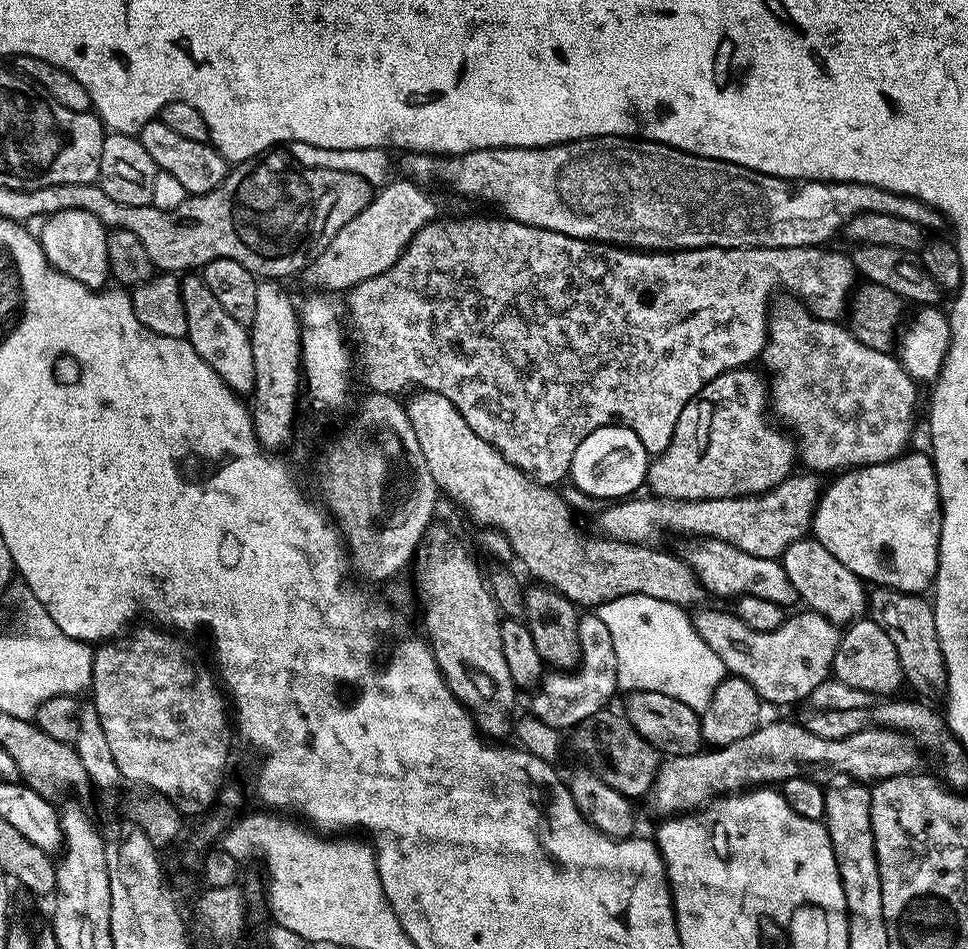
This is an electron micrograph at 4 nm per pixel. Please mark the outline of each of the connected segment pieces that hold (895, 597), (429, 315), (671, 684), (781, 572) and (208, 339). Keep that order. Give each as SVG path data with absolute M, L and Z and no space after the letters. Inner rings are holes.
M876 586L871 589L868 597L868 612L870 619L881 624L886 634L890 634L890 642L894 642L894 648L898 650L907 683L920 686L928 692L931 688L943 689L948 675L944 669L942 646L934 624L934 610L931 603L924 599L923 595L915 592L899 592L897 588Z
M437 218L422 229L398 262L374 278L355 284L347 293L346 316L350 328L356 331L364 349L358 356L364 359L368 384L372 392L400 394L403 388L437 392L450 398L466 418L470 430L490 447L498 449L516 468L545 486L559 485L559 480L572 471L574 450L578 442L594 430L611 424L622 424L634 430L649 454L664 452L674 434L682 410L707 384L723 372L751 365L761 359L768 342L768 322L772 295L779 288L799 298L813 316L821 320L836 320L845 315L850 297L858 284L858 273L847 251L835 252L832 246L790 246L789 248L682 248L679 250L633 250L627 246L605 244L594 240L579 240L566 234L526 226L517 220L444 220Z
M623 596L601 604L598 615L610 630L616 654L614 675L625 693L656 690L670 694L670 698L678 698L678 702L686 702L686 706L703 713L710 698L714 698L717 686L726 679L726 669L722 658L714 654L714 650L710 650L710 646L706 646L706 642L696 633L693 617L685 609L649 596Z
M696 538L686 553L688 565L694 570L696 577L700 579L705 591L716 596L753 596L754 598L766 598L766 602L774 602L786 610L791 609L791 604L798 600L798 594L794 590L794 582L790 582L783 563L780 560L770 558L758 558L754 554L746 554L746 550L738 550L721 540L709 540Z
M188 274L180 280L180 293L186 306L188 335L186 339L198 350L200 357L224 379L237 394L251 393L255 386L254 350L249 329L234 320L206 286L203 275Z

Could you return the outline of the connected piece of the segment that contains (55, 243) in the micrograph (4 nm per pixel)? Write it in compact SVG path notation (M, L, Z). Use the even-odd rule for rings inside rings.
M58 210L58 214L48 217L39 242L46 258L62 274L82 282L87 288L100 290L110 280L106 254L108 233L109 229L104 227L104 223L86 210Z

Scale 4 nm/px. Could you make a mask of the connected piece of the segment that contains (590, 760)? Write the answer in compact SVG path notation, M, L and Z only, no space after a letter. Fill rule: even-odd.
M598 710L592 717L586 718L571 733L578 751L584 755L583 763L592 769L607 786L629 798L647 797L651 793L656 775L662 763L662 753L628 721L627 715Z

